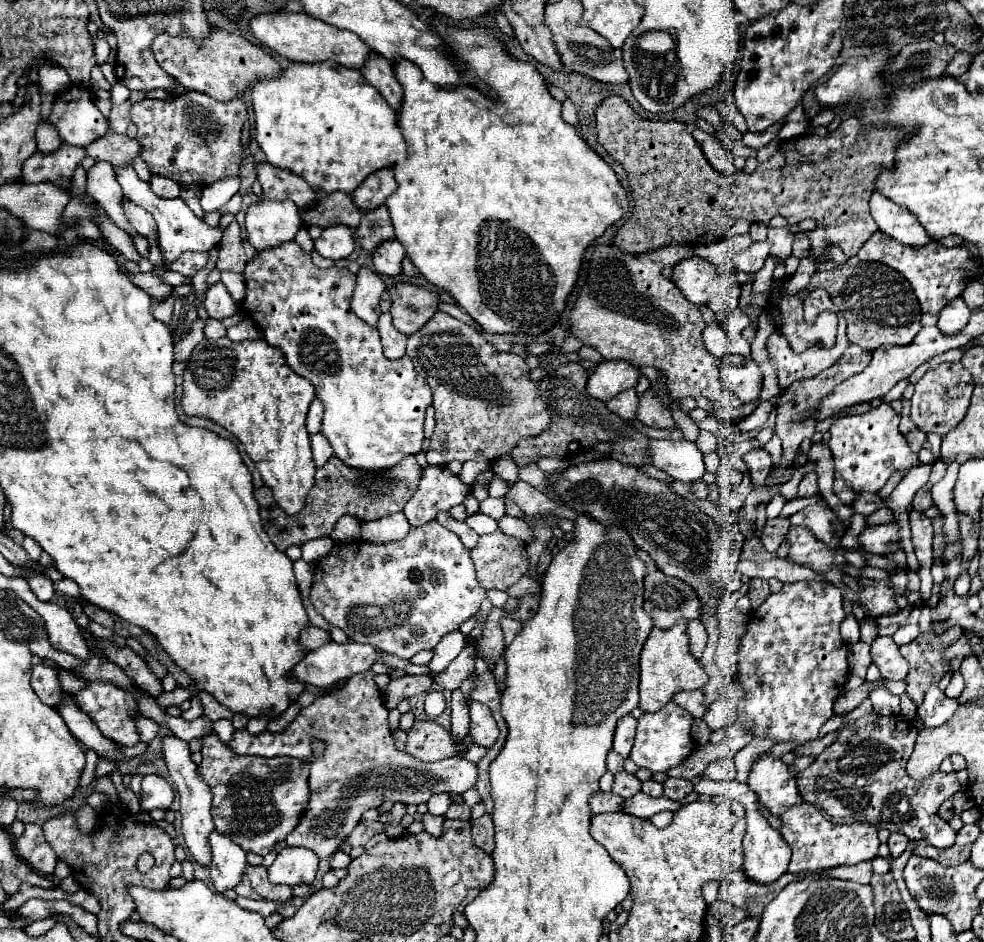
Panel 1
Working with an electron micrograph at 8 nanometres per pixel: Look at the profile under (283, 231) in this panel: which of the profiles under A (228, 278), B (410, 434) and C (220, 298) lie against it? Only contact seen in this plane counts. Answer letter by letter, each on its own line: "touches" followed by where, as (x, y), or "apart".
A: apart
B: touches (275, 246)
C: apart

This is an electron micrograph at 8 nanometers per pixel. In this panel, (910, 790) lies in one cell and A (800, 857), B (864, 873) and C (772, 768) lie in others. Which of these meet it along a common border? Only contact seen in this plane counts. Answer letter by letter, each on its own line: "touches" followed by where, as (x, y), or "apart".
A: touches (856, 821)
B: apart
C: touches (797, 788)

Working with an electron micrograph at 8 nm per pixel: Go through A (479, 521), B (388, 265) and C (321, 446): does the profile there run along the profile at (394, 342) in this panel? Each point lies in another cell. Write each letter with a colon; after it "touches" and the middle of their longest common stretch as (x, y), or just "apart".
A: apart
B: apart
C: apart

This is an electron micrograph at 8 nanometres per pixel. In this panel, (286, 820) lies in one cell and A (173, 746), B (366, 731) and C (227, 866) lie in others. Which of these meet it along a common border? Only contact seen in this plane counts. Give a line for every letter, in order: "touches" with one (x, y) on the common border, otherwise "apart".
A: touches (211, 793)
B: touches (277, 756)
C: touches (231, 840)

